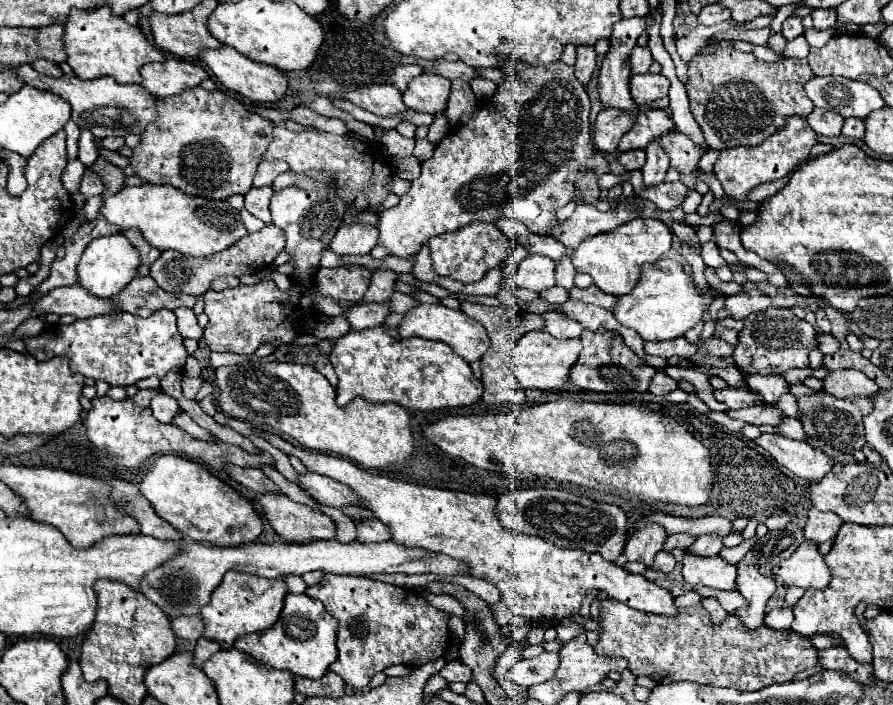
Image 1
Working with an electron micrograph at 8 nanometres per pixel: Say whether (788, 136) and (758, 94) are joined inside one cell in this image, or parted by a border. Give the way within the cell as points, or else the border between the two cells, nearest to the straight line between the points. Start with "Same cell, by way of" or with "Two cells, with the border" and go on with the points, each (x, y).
Two cells, with the border (720, 152), (726, 148), (738, 146), (756, 147), (765, 141), (767, 137), (774, 135), (779, 129), (782, 129), (788, 118), (795, 115), (806, 118)

